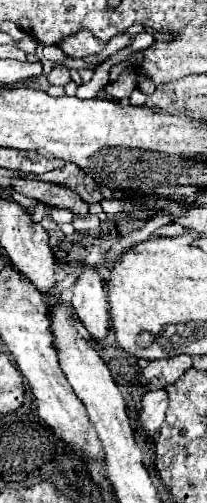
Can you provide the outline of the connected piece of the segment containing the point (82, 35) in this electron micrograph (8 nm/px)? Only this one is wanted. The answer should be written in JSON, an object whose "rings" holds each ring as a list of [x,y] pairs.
{"rings":[[[80,30],[76,34],[72,34],[66,42],[62,40],[58,44],[70,58],[86,58],[92,54],[98,54],[104,50],[104,42],[100,42],[98,38],[94,38],[88,30]]]}

